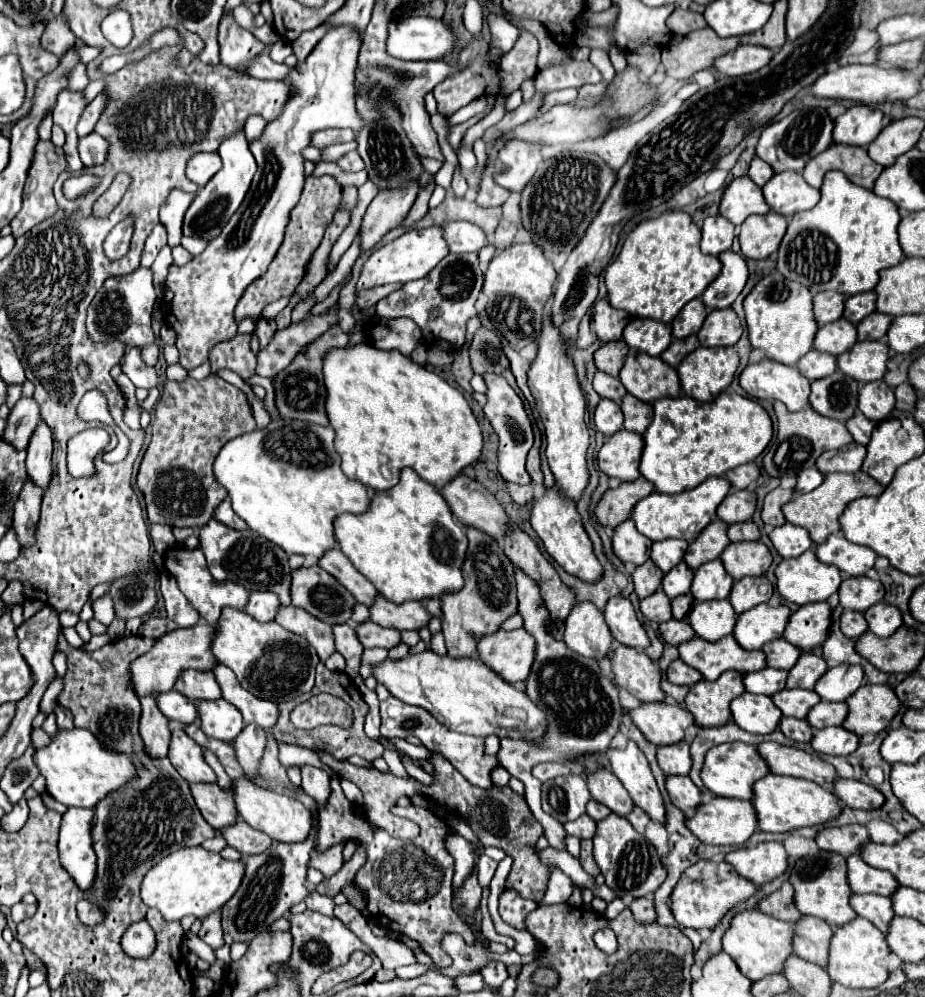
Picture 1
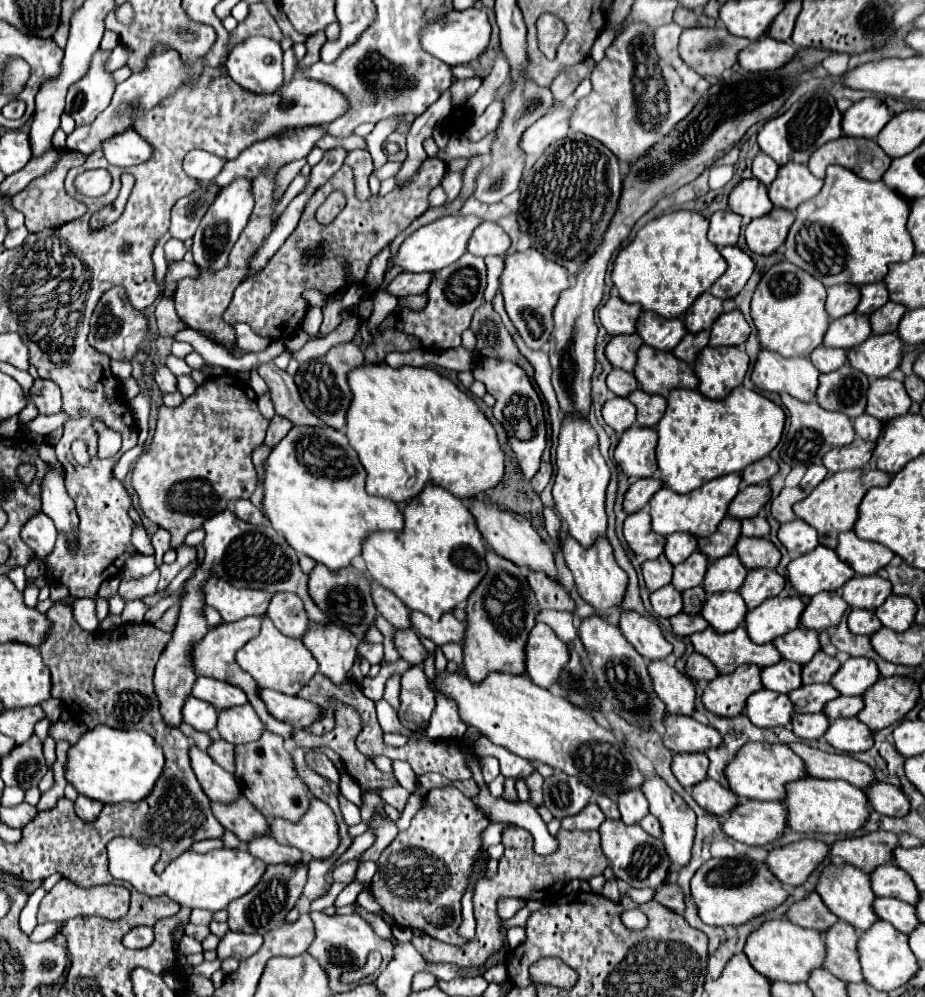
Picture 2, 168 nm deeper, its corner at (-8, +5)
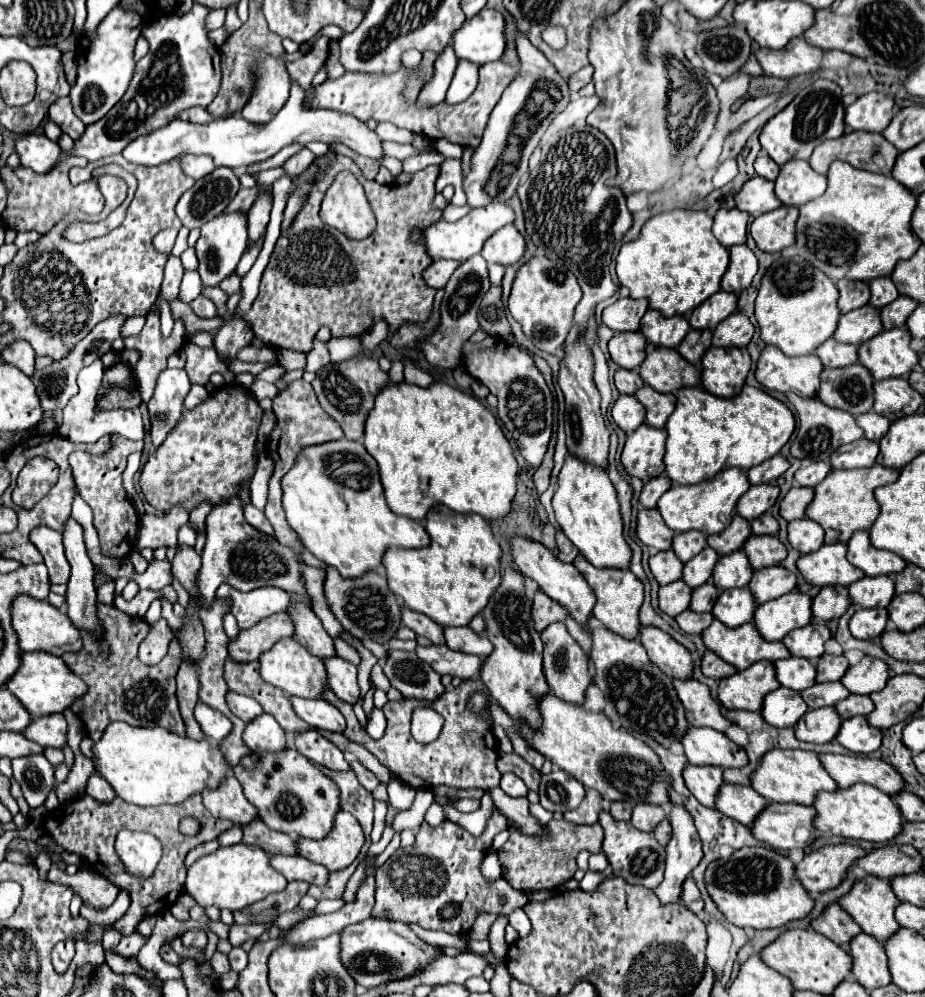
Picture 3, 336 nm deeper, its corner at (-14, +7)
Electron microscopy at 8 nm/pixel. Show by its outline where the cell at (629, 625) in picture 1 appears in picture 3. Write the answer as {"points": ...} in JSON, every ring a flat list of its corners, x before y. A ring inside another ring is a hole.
{"points":[[642,626,640,644,646,648,648,658,670,678,686,680,692,676,694,664,690,652,682,644,678,644,670,634,654,626]]}

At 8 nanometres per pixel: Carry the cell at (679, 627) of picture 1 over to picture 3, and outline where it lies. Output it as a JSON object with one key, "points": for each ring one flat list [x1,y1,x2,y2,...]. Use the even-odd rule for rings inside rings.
{"points":[[684,610,682,614,676,616,678,626,686,634,702,634,712,624,712,620,714,620,712,614,698,614,698,612,692,612,692,610]]}

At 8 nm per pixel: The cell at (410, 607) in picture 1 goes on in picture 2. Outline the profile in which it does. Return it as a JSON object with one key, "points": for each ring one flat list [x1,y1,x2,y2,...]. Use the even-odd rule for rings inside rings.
{"points":[[412,612,412,628,416,632,420,632,420,636,430,638,436,646,444,646,450,642,464,642,466,630,464,624,458,622,452,614,444,614,444,618,440,618,440,622,432,622,426,614,416,614]]}

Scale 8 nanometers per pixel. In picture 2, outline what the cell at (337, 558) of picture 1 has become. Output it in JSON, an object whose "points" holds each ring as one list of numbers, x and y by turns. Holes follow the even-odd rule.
{"points":[[374,584,372,586,372,594,374,594,372,598,376,602,376,608,380,610,380,614,396,630,408,630,408,628,412,628,412,624,410,624,410,610,390,590,384,590,378,584]]}

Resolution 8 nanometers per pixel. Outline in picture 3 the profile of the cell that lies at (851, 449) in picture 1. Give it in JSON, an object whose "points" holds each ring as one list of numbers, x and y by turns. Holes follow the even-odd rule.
{"points":[[860,438,856,442,840,446,832,458,832,468,868,468,876,462,878,456,878,444,866,438]]}

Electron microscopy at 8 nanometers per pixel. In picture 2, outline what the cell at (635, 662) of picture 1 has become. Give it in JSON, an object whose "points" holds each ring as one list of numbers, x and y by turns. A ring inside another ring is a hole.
{"points":[[666,660,662,662,650,662,648,670,652,674,654,690,666,704,670,714,682,714,692,716,696,708,696,688,694,682,680,674,672,664]]}

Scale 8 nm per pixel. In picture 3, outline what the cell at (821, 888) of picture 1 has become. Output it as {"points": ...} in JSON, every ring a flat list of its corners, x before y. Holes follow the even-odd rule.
{"points":[[864,876,854,882,850,892,844,894,838,904,878,942,884,942,900,928,894,920,894,908,900,900,890,890,890,880]]}

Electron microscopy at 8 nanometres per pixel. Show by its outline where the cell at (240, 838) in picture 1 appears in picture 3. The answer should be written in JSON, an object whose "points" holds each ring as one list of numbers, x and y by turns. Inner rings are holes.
{"points":[[298,854,294,856,270,856,270,866,276,868,280,874,284,874,286,880,304,880,308,884,326,884,328,870,322,868,322,864,314,864]]}

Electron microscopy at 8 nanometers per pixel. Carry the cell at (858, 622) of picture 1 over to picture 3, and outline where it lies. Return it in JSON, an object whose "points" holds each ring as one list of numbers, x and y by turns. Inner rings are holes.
{"points":[[860,608,850,618,850,632,860,640,874,640,878,638,888,626,888,612,886,608]]}

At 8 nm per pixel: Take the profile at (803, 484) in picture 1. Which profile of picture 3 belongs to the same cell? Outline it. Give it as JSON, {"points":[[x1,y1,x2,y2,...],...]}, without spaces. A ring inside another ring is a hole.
{"points":[[812,462,810,466,806,466,806,468,800,468,798,472,796,472,796,482,800,484,800,486,810,486,810,488,814,488,816,484,820,484,824,478,826,478,826,474,832,470,832,466,828,464,828,462]]}

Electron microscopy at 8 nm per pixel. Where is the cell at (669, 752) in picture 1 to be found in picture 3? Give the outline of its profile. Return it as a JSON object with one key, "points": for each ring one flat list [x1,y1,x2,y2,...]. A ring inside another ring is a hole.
{"points":[[686,764,684,768,684,782,688,790,708,808,714,808,714,798,718,794,718,788,722,786,722,768,698,768,692,764]]}

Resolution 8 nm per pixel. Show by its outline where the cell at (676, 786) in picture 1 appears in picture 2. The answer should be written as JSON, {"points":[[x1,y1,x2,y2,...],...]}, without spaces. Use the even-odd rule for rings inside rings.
{"points":[[704,780,700,786,692,788,692,798,710,814,728,816,732,808,738,806,740,798,730,790,720,786,716,780]]}

